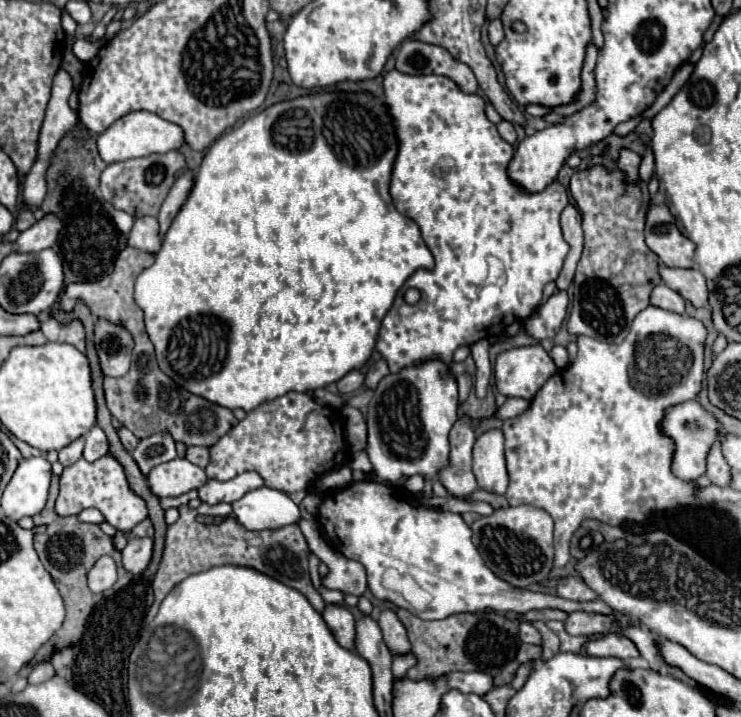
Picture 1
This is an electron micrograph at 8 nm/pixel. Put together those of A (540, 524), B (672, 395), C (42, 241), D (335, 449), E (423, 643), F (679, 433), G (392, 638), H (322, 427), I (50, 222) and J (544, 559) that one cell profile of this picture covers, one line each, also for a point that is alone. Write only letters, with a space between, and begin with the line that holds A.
A J
B
C I
D H
E
F
G

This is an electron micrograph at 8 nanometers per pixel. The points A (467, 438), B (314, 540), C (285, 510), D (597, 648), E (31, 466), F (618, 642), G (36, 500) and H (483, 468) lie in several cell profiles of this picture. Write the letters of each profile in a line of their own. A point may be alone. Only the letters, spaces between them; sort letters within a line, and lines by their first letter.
A
B
C
D F
E G
H

